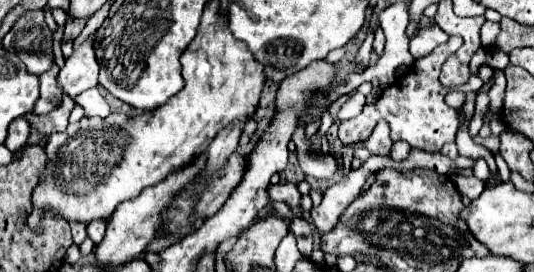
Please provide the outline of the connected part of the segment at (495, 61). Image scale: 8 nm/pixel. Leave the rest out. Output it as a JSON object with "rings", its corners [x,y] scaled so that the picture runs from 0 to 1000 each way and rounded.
{"rings":[[[914,180],[910,184],[910,217],[912,235],[918,239],[918,246],[923,254],[944,257],[946,250],[934,246],[949,232],[953,206],[940,188],[921,188],[919,180]]]}

